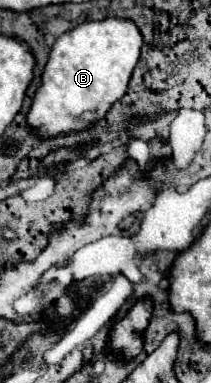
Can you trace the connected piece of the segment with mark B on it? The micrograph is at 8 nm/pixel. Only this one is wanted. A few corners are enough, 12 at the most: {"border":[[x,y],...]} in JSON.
{"border":[[106,17],[54,43],[28,125],[100,121],[126,93],[142,33]]}

